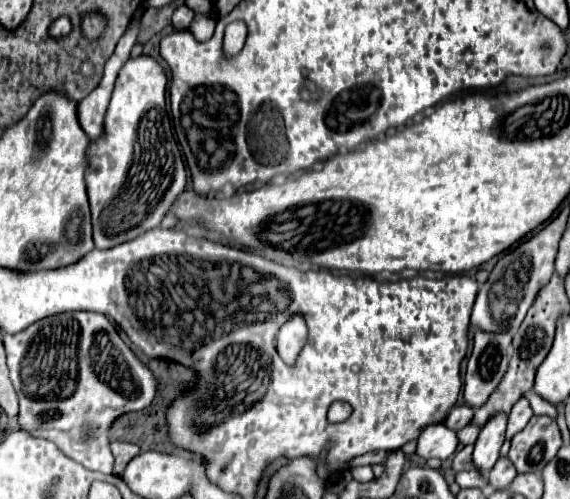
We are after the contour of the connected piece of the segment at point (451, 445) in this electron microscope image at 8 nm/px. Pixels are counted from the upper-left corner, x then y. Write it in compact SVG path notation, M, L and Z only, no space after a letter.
M445 424L427 426L417 438L415 454L419 458L439 458L447 460L457 450L457 436Z

